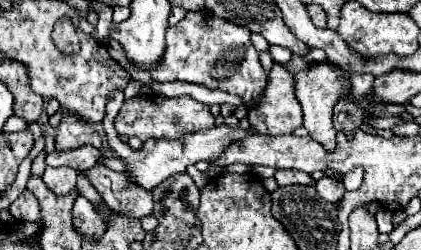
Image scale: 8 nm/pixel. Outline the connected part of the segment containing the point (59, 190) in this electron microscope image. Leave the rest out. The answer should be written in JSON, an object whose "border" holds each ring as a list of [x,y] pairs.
{"border":[[[46,166],[44,170],[44,184],[48,186],[48,190],[52,190],[56,196],[64,196],[68,192],[72,192],[76,188],[76,178],[78,178],[78,172],[72,170],[72,168],[50,168]]]}

